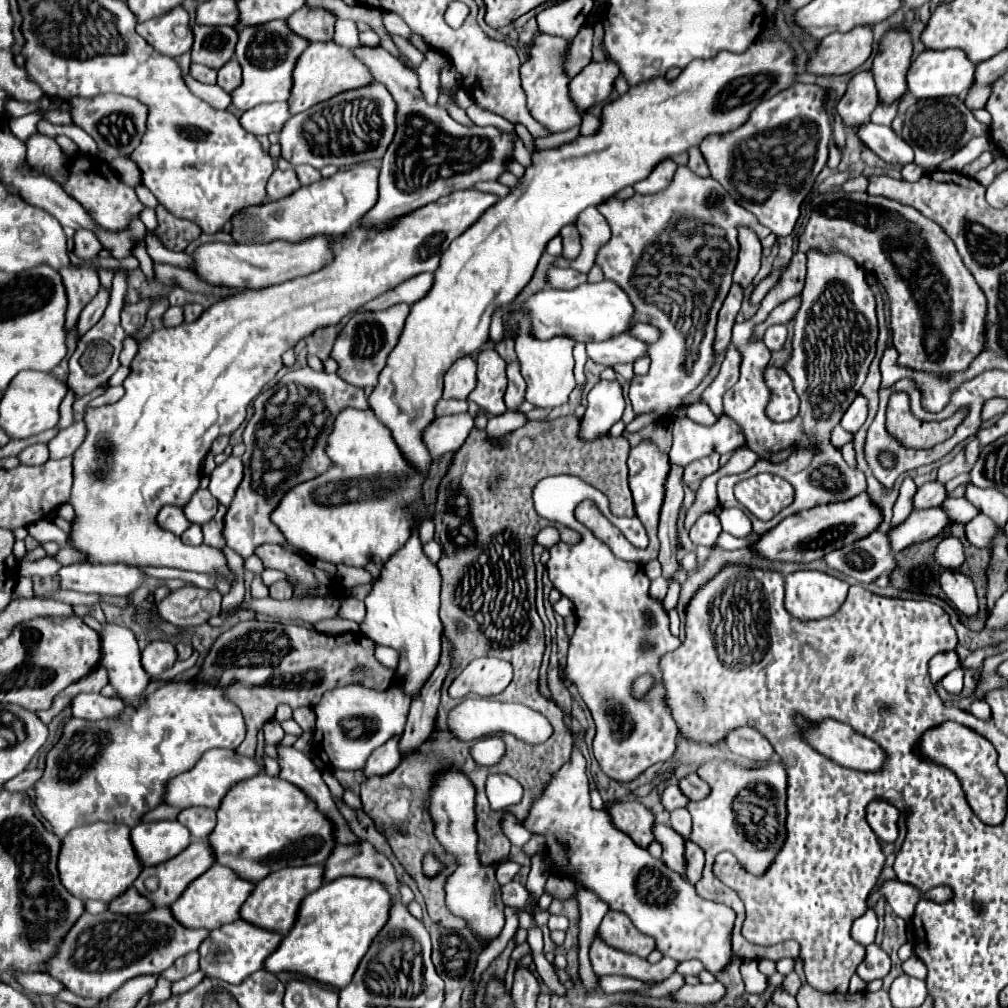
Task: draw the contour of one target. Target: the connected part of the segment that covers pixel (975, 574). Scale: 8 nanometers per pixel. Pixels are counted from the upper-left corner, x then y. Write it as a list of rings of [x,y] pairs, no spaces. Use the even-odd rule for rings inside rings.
[[[954,524],[954,528],[950,526],[950,530],[958,532],[958,538],[962,540],[964,544],[964,550],[966,550],[966,560],[962,564],[962,572],[966,576],[972,578],[974,586],[976,586],[976,592],[980,594],[980,616],[986,616],[986,598],[982,596],[984,594],[984,588],[986,588],[986,578],[984,578],[984,570],[988,566],[988,560],[990,560],[990,552],[988,550],[978,550],[974,546],[968,544],[968,540],[964,538],[964,530],[962,530],[962,524]]]

